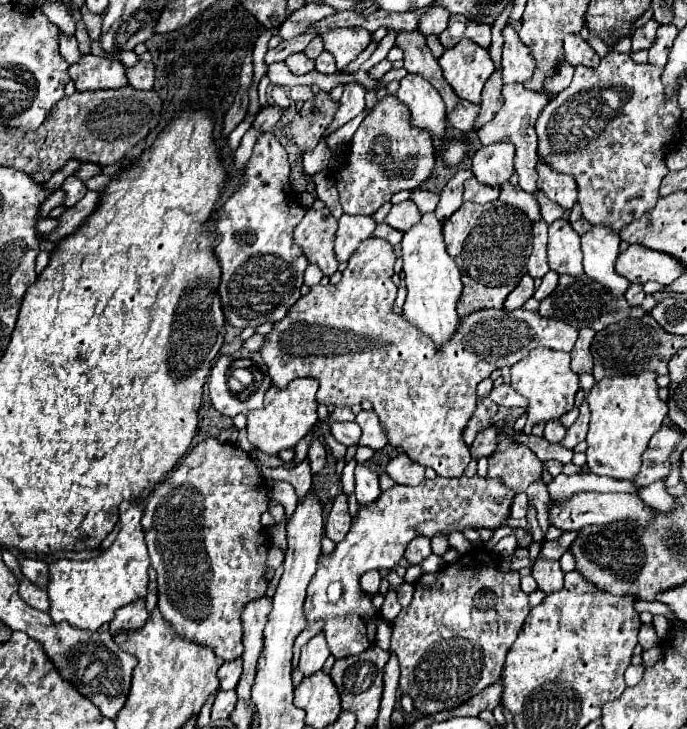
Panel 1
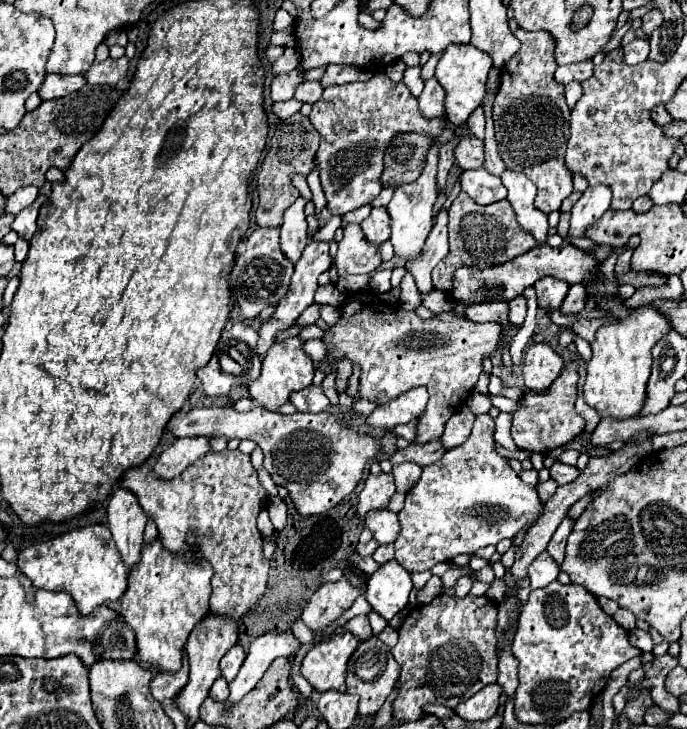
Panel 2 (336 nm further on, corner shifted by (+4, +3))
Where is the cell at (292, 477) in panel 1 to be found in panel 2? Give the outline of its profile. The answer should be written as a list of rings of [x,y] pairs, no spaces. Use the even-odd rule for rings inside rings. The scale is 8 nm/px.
[[[240,644],[232,646],[232,650],[230,650],[228,654],[224,654],[224,658],[222,658],[222,662],[220,662],[220,668],[222,668],[222,676],[224,676],[228,682],[232,682],[232,680],[236,678],[238,670],[240,670],[240,666],[242,666],[242,662],[244,662],[244,658],[246,658],[246,654],[244,654],[244,650],[242,650]]]

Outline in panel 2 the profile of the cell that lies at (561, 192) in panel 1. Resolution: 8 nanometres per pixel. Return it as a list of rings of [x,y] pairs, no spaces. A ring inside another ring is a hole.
[[[518,28],[514,36],[520,40],[520,50],[502,68],[500,88],[494,100],[492,118],[496,128],[498,154],[508,170],[526,174],[538,188],[534,206],[544,214],[558,208],[572,194],[572,174],[566,168],[564,154],[570,134],[570,110],[564,100],[564,86],[554,82],[554,40],[546,32],[526,32]]]

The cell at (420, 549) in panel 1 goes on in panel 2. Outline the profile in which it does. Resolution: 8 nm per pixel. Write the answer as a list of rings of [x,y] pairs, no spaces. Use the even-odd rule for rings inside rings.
[[[396,562],[382,564],[368,580],[366,600],[370,608],[390,622],[408,604],[408,594],[412,592],[410,574]]]

